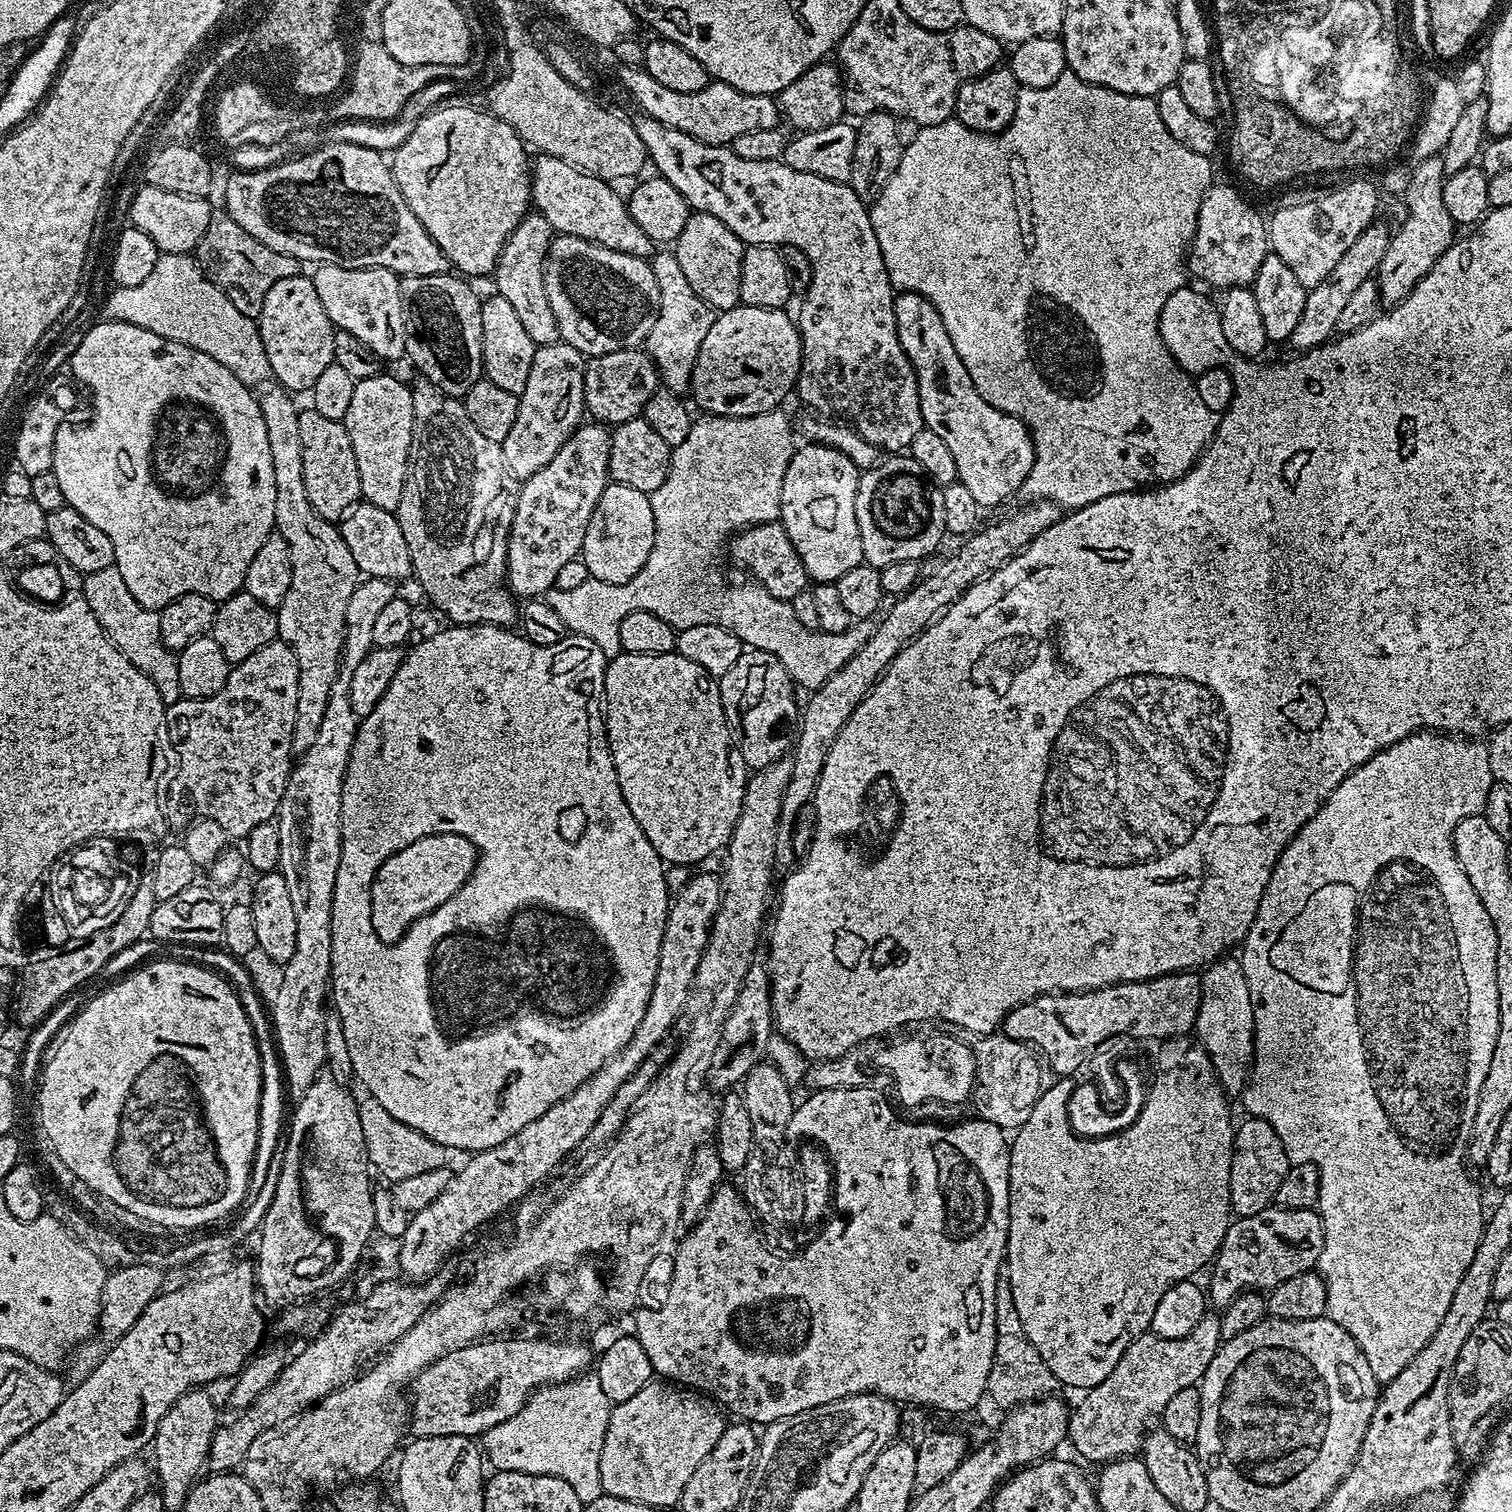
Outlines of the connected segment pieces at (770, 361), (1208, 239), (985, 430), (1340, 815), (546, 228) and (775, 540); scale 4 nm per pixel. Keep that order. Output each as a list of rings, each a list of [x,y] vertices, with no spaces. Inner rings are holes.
[[[740,304],[735,308],[723,309],[717,315],[716,320],[710,326],[710,334],[706,334],[706,342],[702,342],[702,350],[698,350],[698,362],[694,366],[694,374],[692,375],[691,395],[696,395],[696,400],[705,409],[703,410],[709,416],[733,416],[734,418],[742,418],[743,416],[753,416],[754,414],[762,414],[770,412],[781,407],[780,404],[784,400],[784,395],[790,393],[796,387],[796,381],[800,378],[800,357],[802,349],[800,347],[800,330],[795,319],[792,320],[787,316],[787,311],[778,308],[755,308],[754,306],[746,306]]]
[[[1216,182],[1209,187],[1198,210],[1196,232],[1186,257],[1186,268],[1191,275],[1193,272],[1198,279],[1219,290],[1246,288],[1255,282],[1262,262],[1270,254],[1270,245],[1269,227],[1261,218],[1256,219],[1251,202],[1228,184]]]
[[[900,292],[894,299],[894,314],[902,348],[916,371],[924,426],[934,430],[934,434],[939,434],[946,442],[946,447],[950,449],[950,455],[958,466],[957,481],[966,486],[966,490],[970,490],[972,497],[984,510],[996,508],[1003,500],[1015,497],[1034,466],[1036,451],[1032,445],[1032,433],[1021,420],[990,406],[990,402],[986,402],[986,398],[978,394],[974,382],[970,382],[970,374],[966,374],[966,366],[962,366],[962,358],[958,358],[958,350],[954,350],[954,342],[950,342],[950,334],[946,334],[946,326],[942,323],[938,310],[934,310],[932,301],[925,293]]]
[[[1417,730],[1411,736],[1406,736],[1394,742],[1389,748],[1383,748],[1378,754],[1374,754],[1365,764],[1359,764],[1351,774],[1342,781],[1331,792],[1325,796],[1324,803],[1320,809],[1307,820],[1298,830],[1296,837],[1290,841],[1282,850],[1278,862],[1272,867],[1270,882],[1262,894],[1262,902],[1258,906],[1258,914],[1250,926],[1250,930],[1242,941],[1244,953],[1239,953],[1238,959],[1242,970],[1246,974],[1246,986],[1250,986],[1250,1002],[1254,1006],[1254,1046],[1252,1047],[1252,1070],[1248,1077],[1247,1085],[1242,1093],[1244,1108],[1249,1117],[1257,1120],[1270,1122],[1274,1126],[1274,1134],[1282,1138],[1282,1146],[1288,1155],[1289,1165],[1294,1164],[1312,1164],[1318,1170],[1320,1175],[1320,1199],[1318,1201],[1318,1211],[1320,1221],[1324,1227],[1324,1249],[1320,1255],[1318,1271],[1326,1282],[1326,1298],[1328,1299],[1327,1315],[1342,1330],[1346,1330],[1358,1342],[1358,1346],[1366,1354],[1370,1362],[1370,1370],[1374,1370],[1374,1378],[1381,1385],[1391,1382],[1410,1366],[1410,1362],[1422,1349],[1428,1345],[1430,1338],[1434,1338],[1434,1330],[1442,1326],[1442,1318],[1446,1318],[1446,1310],[1450,1310],[1450,1301],[1454,1298],[1454,1290],[1458,1290],[1458,1282],[1462,1282],[1462,1274],[1466,1274],[1466,1266],[1474,1262],[1474,1254],[1478,1250],[1478,1242],[1482,1238],[1482,1230],[1486,1219],[1486,1204],[1480,1197],[1480,1188],[1472,1181],[1473,1173],[1466,1163],[1468,1154],[1468,1139],[1470,1130],[1474,1126],[1474,1114],[1478,1114],[1478,1094],[1482,1094],[1482,1082],[1486,1082],[1486,1070],[1490,1070],[1490,1058],[1494,1058],[1494,1042],[1498,1038],[1498,982],[1496,981],[1496,931],[1494,922],[1490,922],[1490,914],[1486,914],[1486,906],[1482,906],[1482,898],[1474,894],[1474,886],[1470,886],[1470,878],[1466,878],[1466,870],[1458,862],[1454,854],[1454,842],[1452,835],[1462,822],[1462,818],[1479,816],[1483,813],[1486,806],[1486,798],[1490,794],[1494,781],[1492,771],[1490,770],[1490,758],[1488,757],[1488,745],[1480,738],[1457,738],[1452,734],[1443,732],[1433,732],[1431,730]],[[1308,900],[1312,900],[1312,992],[1308,992],[1308,980],[1304,976],[1288,976],[1292,968],[1292,936],[1288,936],[1288,952],[1280,948],[1280,932],[1284,928],[1292,928],[1296,932],[1296,924],[1292,924],[1292,916],[1296,912],[1308,912]]]
[[[529,214],[524,221],[512,231],[503,251],[500,262],[496,265],[494,279],[495,291],[518,313],[526,334],[537,344],[555,344],[560,340],[558,322],[554,318],[554,310],[550,310],[550,298],[546,298],[546,282],[544,281],[544,264],[548,261],[548,248],[552,244],[554,233],[550,222],[539,214]]]
[[[779,522],[770,524],[753,524],[731,537],[726,548],[729,556],[744,572],[749,572],[751,579],[762,585],[774,598],[791,602],[798,594],[809,587],[810,581],[806,566],[802,566],[802,558],[798,558],[798,550],[794,550],[794,542],[790,542],[790,534],[786,534],[784,525]]]

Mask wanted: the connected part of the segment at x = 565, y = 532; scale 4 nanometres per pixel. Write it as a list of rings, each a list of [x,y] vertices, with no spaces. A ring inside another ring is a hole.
[[[599,422],[581,423],[571,438],[558,450],[558,454],[554,454],[554,458],[550,458],[550,462],[546,462],[546,466],[542,466],[538,474],[520,484],[516,517],[508,535],[506,573],[507,583],[517,597],[543,597],[550,589],[555,588],[562,566],[583,553],[586,526],[590,526],[590,518],[594,514],[594,506],[598,506],[598,498],[602,498],[602,490],[610,483],[608,467],[611,445],[612,434],[605,425]]]

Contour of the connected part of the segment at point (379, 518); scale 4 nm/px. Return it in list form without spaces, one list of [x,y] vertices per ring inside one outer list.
[[[361,502],[339,521],[340,537],[350,546],[350,554],[354,554],[357,573],[374,580],[409,579],[412,576],[412,559],[410,546],[406,546],[406,537],[402,534],[402,526],[395,512],[387,512],[378,506]]]

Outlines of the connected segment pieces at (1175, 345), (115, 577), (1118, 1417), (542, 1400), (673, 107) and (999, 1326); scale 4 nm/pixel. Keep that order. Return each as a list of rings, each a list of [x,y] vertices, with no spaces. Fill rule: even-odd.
[[[1191,286],[1174,290],[1174,294],[1166,298],[1160,315],[1160,333],[1162,342],[1166,342],[1166,350],[1170,350],[1178,366],[1186,373],[1199,374],[1208,368],[1230,370],[1238,362],[1236,351],[1230,346],[1230,342],[1226,342],[1226,334],[1222,334],[1219,307],[1215,303],[1211,304]]]
[[[115,564],[106,566],[106,570],[94,570],[84,577],[84,588],[82,598],[86,606],[98,618],[98,626],[108,636],[108,641],[117,648],[123,656],[131,662],[150,682],[154,682],[154,690],[162,698],[167,706],[177,704],[183,697],[181,683],[178,682],[178,660],[177,653],[162,642],[162,630],[160,629],[160,614],[155,608],[142,606],[134,594],[118,574]]]
[[[1206,1314],[1190,1334],[1180,1338],[1162,1338],[1150,1330],[1136,1336],[1126,1346],[1118,1366],[1098,1382],[1098,1386],[1087,1389],[1084,1396],[1071,1409],[1068,1417],[1067,1443],[1076,1447],[1079,1459],[1111,1462],[1132,1458],[1141,1451],[1148,1419],[1159,1417],[1166,1402],[1178,1394],[1178,1390],[1195,1388],[1204,1379],[1214,1354],[1220,1349],[1220,1316]]]
[[[594,1374],[578,1376],[564,1384],[550,1384],[546,1388],[537,1388],[535,1394],[522,1406],[522,1410],[514,1414],[514,1418],[506,1418],[506,1422],[484,1433],[482,1448],[486,1453],[487,1463],[498,1472],[525,1472],[562,1478],[570,1482],[570,1486],[574,1486],[574,1494],[578,1494],[581,1505],[594,1502],[604,1495],[600,1463],[613,1407],[606,1394],[602,1394],[602,1386]]]
[[[621,67],[619,71],[625,90],[632,95],[633,102],[640,107],[643,115],[662,122],[662,126],[682,130],[682,134],[690,134],[690,138],[698,138],[707,144],[730,146],[734,138],[742,138],[742,134],[781,127],[780,105],[766,94],[746,94],[742,90],[734,90],[734,86],[719,82],[709,82],[694,94],[681,94],[678,90],[666,90],[666,86],[654,82],[654,78],[650,78],[643,68]]]
[[[1002,1270],[996,1279],[994,1290],[994,1362],[990,1366],[987,1399],[993,1400],[1001,1410],[1016,1408],[1020,1404],[1028,1404],[1031,1400],[1043,1400],[1057,1391],[1056,1375],[1042,1362],[1042,1354],[1034,1350],[1034,1342],[1030,1342],[1030,1334],[1026,1334],[1026,1326],[1022,1326],[1022,1318],[1018,1314],[1018,1306],[1014,1306],[1014,1294],[1010,1290],[1010,1274]]]

